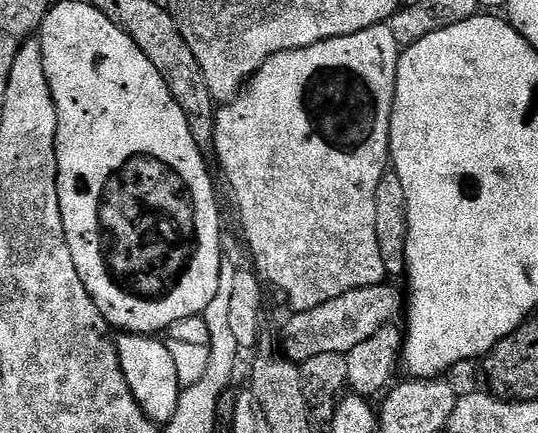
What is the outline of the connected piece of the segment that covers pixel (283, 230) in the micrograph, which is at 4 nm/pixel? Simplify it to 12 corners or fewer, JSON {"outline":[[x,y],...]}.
{"outline":[[389,24],[217,110],[253,268],[303,313],[387,280]]}

